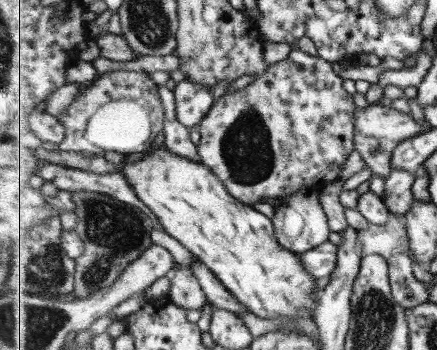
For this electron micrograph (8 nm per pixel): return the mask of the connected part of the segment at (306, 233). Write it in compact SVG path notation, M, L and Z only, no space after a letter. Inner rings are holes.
M321 186L306 188L280 199L282 204L276 208L276 215L273 217L272 223L276 229L277 240L284 249L302 255L328 241L331 231L325 210L321 207L320 193L322 190L320 191L320 189Z

